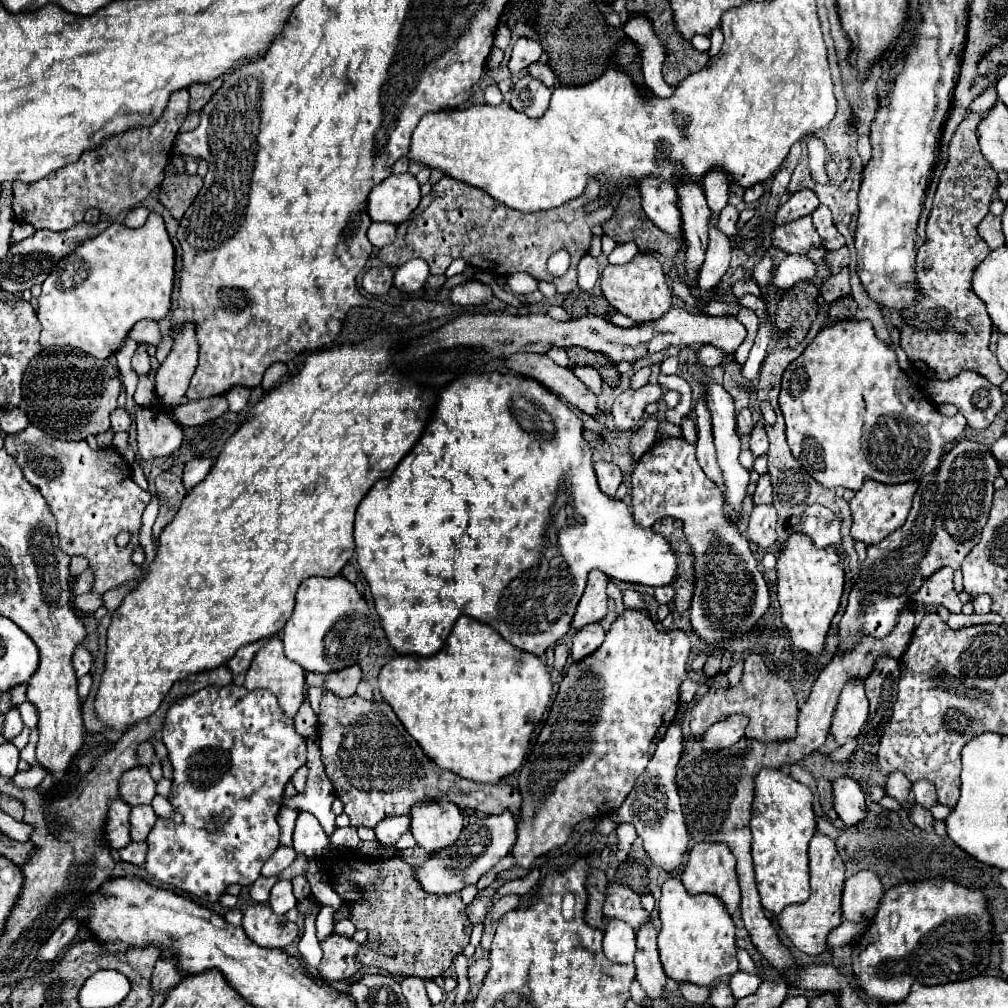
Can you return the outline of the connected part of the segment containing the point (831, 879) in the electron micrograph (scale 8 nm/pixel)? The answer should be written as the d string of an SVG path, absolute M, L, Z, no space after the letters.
M816 833L812 837L808 857L810 857L808 867L810 867L812 895L806 903L786 907L776 917L776 921L798 951L808 953L808 955L820 955L828 949L830 931L842 923L842 905L840 905L840 901L842 901L842 889L844 889L844 861L836 851L836 841L832 841L830 837L826 837L822 833Z

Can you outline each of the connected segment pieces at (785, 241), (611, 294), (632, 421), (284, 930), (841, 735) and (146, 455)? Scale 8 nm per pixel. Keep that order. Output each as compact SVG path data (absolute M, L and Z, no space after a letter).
M806 215L794 223L788 225L776 225L772 229L772 243L778 251L790 255L790 253L802 253L806 255L812 247L820 247L820 237L812 225L812 217Z
M638 253L626 265L606 265L600 277L600 289L608 303L636 323L660 319L672 307L672 291L660 261L650 253Z
M648 383L642 389L626 389L616 397L612 405L612 415L620 431L630 431L642 419L644 409L650 403L656 403L662 395L662 387L658 383Z
M268 903L248 905L242 927L254 943L268 949L284 949L298 935L298 925L290 923L284 915L274 913Z
M850 679L848 685L842 689L840 705L834 713L830 733L838 745L844 745L860 733L866 719L868 719L868 699L864 693L864 681Z
M160 407L136 409L136 441L140 461L166 457L182 443L182 427L176 425Z

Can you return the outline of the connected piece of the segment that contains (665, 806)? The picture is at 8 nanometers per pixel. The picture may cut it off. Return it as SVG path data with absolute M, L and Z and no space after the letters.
M670 725L664 739L656 747L652 761L648 763L646 771L640 775L636 787L630 791L622 807L610 815L610 819L614 819L616 823L632 823L638 831L638 837L644 843L644 849L652 865L668 873L676 871L682 865L682 859L688 853L688 841L690 841L682 807L680 807L676 781L674 781L676 765L680 761L680 751L682 751L682 739L684 739L682 735L684 731L680 725Z

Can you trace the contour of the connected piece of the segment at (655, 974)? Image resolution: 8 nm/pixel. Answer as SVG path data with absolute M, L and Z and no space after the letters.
M648 921L636 929L636 955L634 955L636 979L640 981L640 985L644 987L644 991L650 997L646 1003L648 1007L656 999L662 999L662 991L666 985L666 973L660 965L656 937L658 937L658 931L652 925L652 921Z

